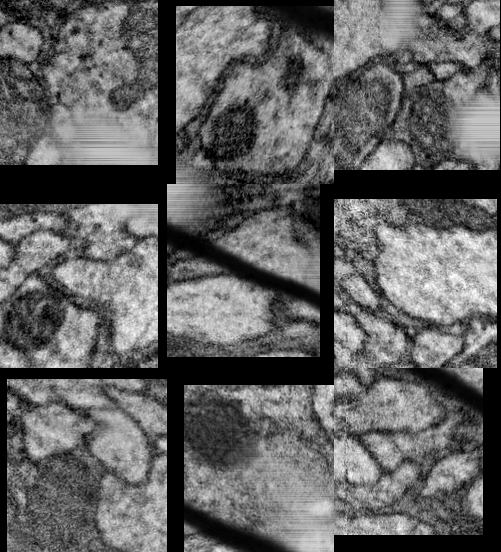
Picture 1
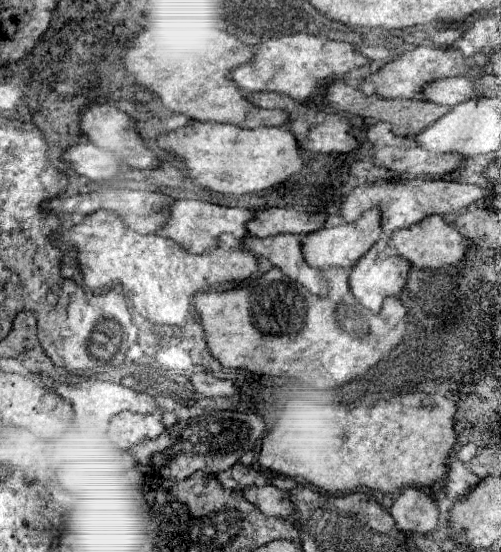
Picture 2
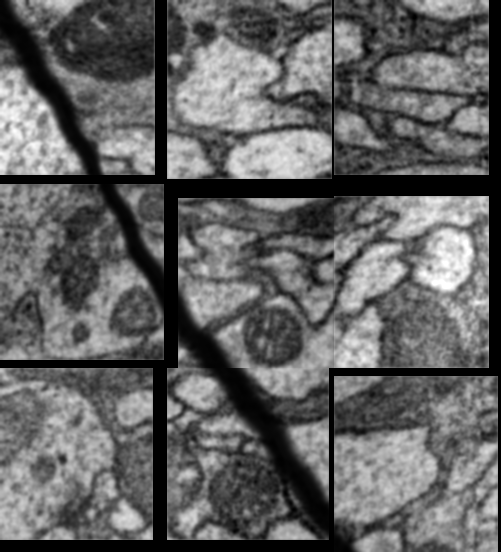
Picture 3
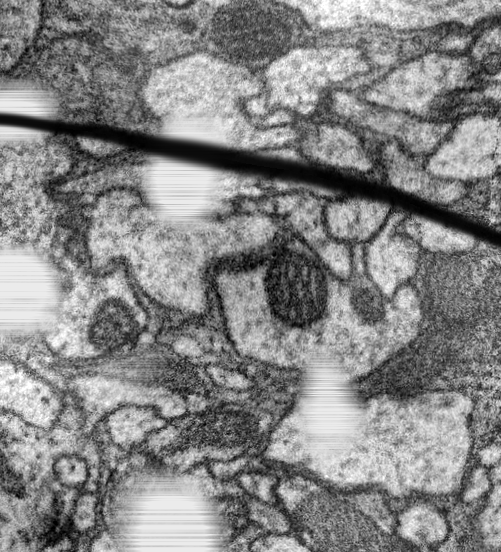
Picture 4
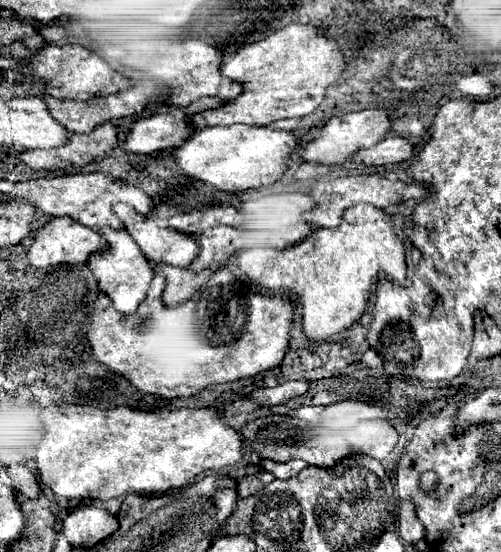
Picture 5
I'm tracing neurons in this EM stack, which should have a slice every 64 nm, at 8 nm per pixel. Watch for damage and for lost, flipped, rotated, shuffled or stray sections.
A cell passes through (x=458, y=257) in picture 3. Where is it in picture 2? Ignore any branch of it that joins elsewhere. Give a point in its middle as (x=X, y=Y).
(x=433, y=243)

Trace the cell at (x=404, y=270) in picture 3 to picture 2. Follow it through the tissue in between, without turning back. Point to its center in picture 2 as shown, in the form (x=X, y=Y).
(x=372, y=282)

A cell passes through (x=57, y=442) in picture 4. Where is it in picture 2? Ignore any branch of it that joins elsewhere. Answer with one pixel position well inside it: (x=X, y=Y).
(x=11, y=529)

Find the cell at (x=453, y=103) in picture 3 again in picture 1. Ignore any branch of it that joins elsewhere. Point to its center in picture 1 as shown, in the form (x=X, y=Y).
(x=391, y=451)

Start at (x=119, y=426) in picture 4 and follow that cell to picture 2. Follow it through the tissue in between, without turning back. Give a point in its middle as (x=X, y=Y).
(x=126, y=430)

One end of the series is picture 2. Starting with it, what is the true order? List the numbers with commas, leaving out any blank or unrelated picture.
2, 4, 5, 1, 3

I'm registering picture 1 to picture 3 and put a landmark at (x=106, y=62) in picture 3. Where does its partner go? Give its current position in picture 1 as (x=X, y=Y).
(x=221, y=459)

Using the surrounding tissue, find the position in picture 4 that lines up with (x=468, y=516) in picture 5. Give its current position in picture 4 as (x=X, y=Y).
(x=27, y=503)

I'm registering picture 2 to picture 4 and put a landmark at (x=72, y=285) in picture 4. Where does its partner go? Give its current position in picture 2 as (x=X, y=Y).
(x=71, y=300)

